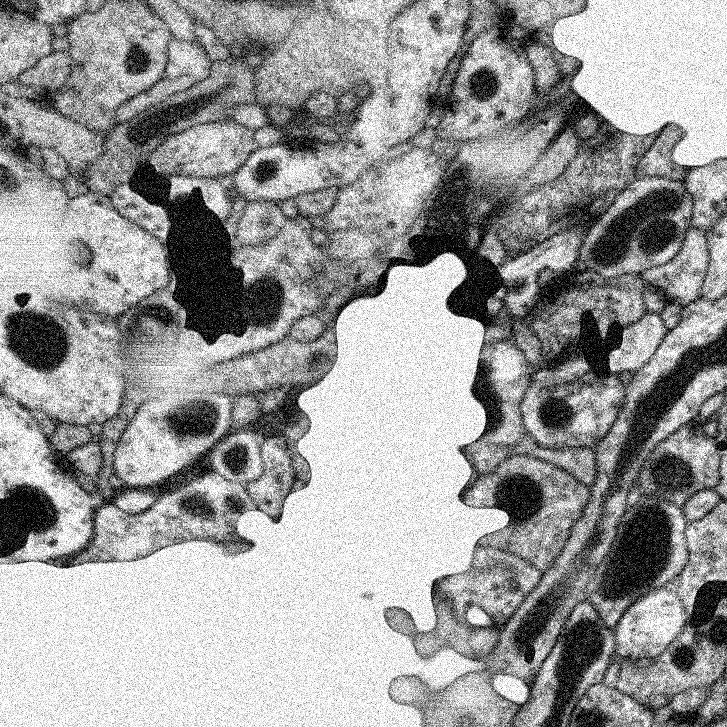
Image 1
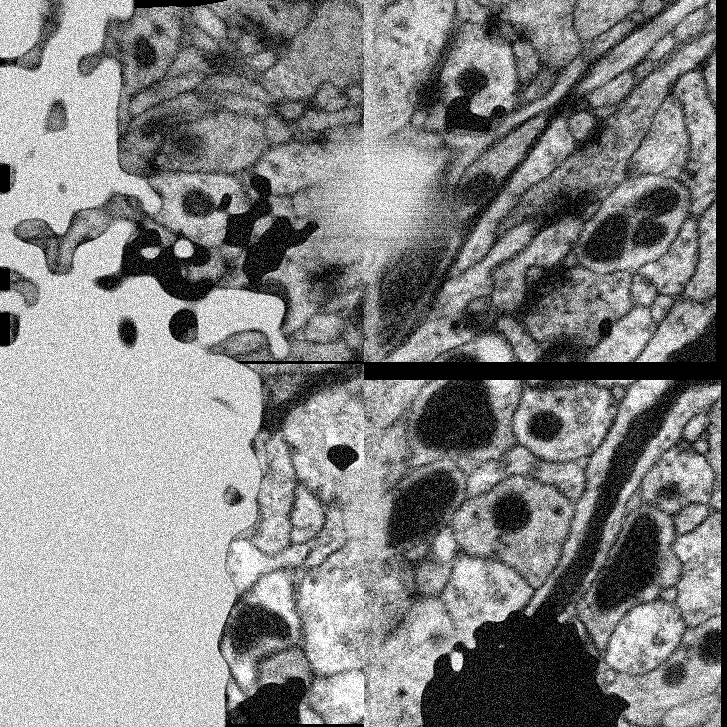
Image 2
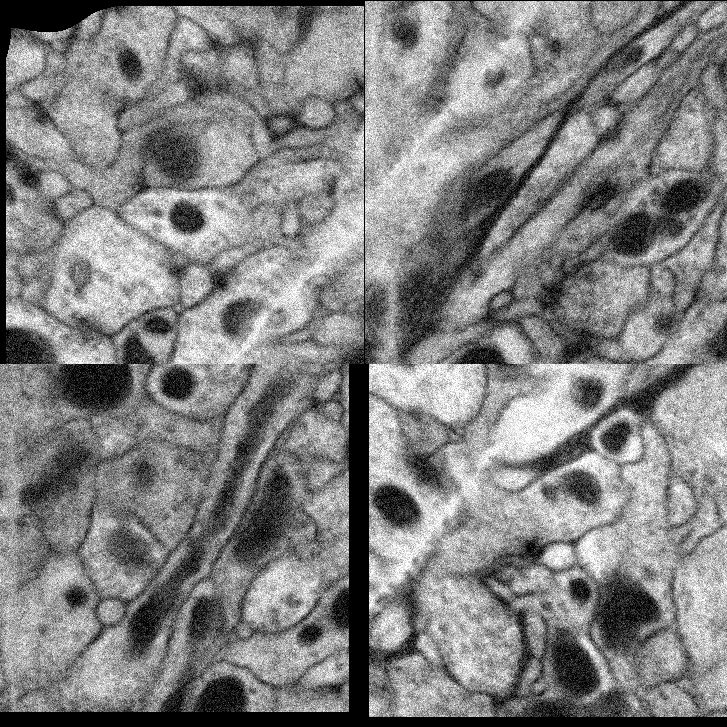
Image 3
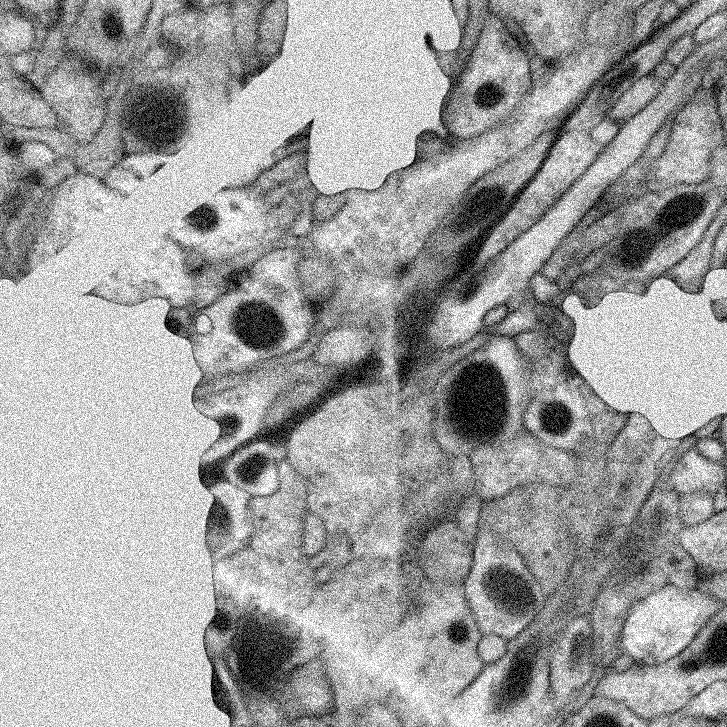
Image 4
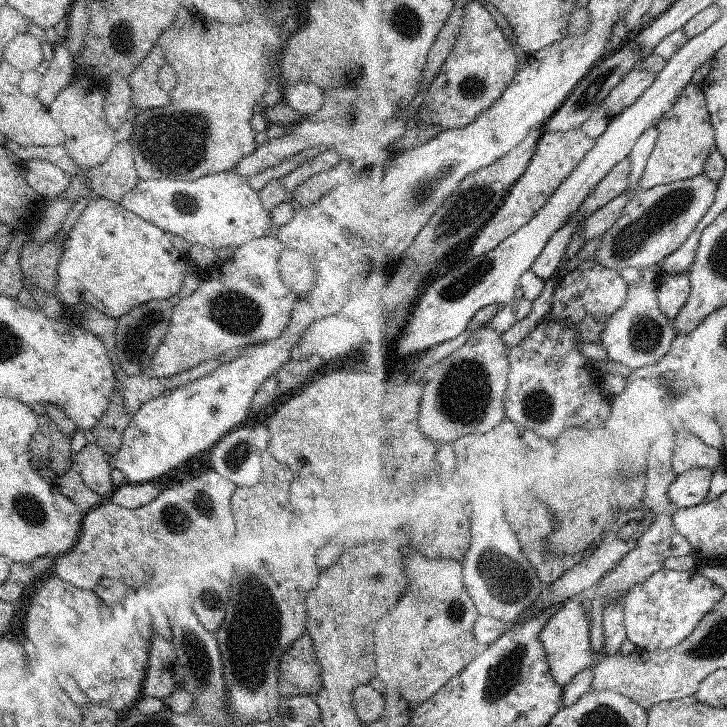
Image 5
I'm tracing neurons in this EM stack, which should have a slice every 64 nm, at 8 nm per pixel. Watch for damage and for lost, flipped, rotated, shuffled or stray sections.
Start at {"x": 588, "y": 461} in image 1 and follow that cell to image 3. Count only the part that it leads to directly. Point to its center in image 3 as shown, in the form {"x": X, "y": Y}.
{"x": 118, "y": 437}

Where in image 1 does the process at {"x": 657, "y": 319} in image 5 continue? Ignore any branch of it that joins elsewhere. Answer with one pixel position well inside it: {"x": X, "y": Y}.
{"x": 635, "y": 350}

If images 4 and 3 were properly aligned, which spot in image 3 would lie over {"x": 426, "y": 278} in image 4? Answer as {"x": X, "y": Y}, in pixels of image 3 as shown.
{"x": 432, "y": 264}

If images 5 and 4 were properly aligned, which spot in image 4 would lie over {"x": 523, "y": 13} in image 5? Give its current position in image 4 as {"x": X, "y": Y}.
{"x": 537, "y": 20}

